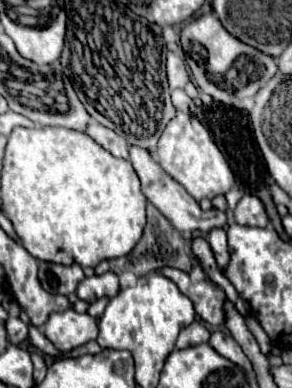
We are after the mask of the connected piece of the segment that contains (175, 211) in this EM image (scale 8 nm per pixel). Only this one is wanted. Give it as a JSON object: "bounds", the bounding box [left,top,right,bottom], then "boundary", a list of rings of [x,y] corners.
{"bounds":[129,145,227,233],"boundary":[[[131,145],[129,149],[131,153],[131,163],[133,163],[133,169],[137,171],[139,179],[141,179],[141,189],[143,189],[143,195],[163,213],[163,217],[167,217],[171,221],[171,225],[181,231],[181,233],[191,233],[195,229],[207,233],[211,231],[213,227],[223,227],[227,224],[227,216],[224,211],[219,211],[219,209],[209,209],[209,211],[201,211],[197,201],[171,177],[167,175],[159,163],[153,159],[153,155],[143,149],[143,147],[137,147],[137,145]]]}

